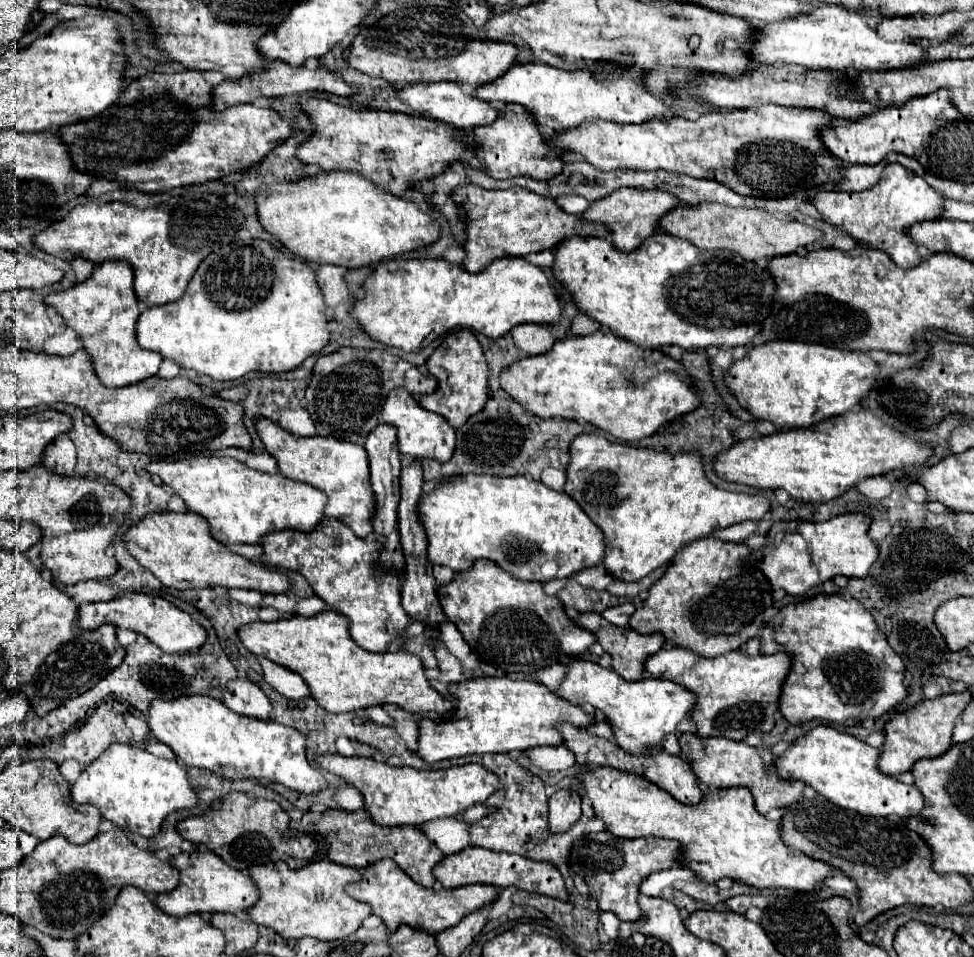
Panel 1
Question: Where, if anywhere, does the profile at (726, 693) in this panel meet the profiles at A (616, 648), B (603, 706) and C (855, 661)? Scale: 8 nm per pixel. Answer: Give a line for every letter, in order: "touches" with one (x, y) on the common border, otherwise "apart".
A: touches (648, 658)
B: touches (677, 684)
C: touches (783, 681)

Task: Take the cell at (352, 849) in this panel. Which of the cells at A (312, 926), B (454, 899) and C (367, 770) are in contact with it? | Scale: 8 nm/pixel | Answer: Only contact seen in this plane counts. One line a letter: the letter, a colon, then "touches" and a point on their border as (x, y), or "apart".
A: touches (343, 864)
B: touches (401, 870)
C: touches (385, 825)

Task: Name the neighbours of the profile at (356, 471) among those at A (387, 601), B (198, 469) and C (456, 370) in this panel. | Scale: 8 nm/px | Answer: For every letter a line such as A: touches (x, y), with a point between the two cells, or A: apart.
A: touches (348, 527)
B: touches (311, 486)
C: apart

